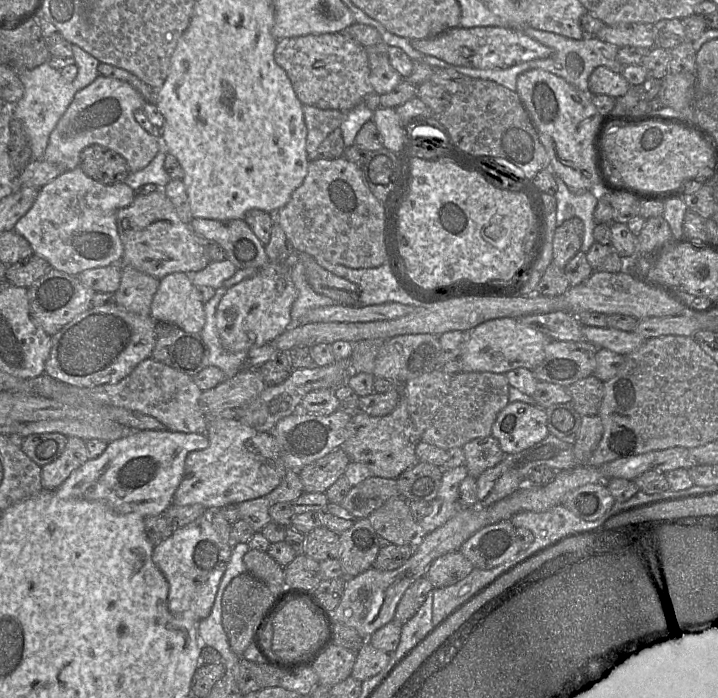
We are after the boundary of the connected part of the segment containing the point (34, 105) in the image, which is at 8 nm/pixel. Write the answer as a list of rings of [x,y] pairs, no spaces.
[[[73,44],[72,50],[75,64],[78,67],[78,74],[71,82],[65,80],[60,71],[51,67],[48,62],[33,70],[16,70],[25,91],[20,100],[9,106],[13,108],[13,116],[22,122],[23,129],[28,135],[32,150],[32,160],[43,160],[49,136],[72,102],[75,94],[90,85],[99,75],[98,65],[100,61],[78,45]]]

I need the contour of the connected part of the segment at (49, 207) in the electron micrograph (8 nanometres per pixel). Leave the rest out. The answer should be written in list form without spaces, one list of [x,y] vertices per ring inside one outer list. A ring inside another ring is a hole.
[[[76,167],[64,171],[44,185],[32,207],[17,221],[13,230],[23,236],[30,243],[34,255],[47,260],[52,269],[77,276],[85,270],[109,266],[121,261],[124,247],[117,230],[116,213],[119,209],[129,206],[135,196],[135,191],[124,182],[103,185]]]

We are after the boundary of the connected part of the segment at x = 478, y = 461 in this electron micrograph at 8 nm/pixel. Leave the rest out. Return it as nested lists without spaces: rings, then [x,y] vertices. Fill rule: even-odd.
[[[491,435],[477,438],[462,447],[468,475],[478,477],[485,470],[500,463],[505,456],[497,439]]]

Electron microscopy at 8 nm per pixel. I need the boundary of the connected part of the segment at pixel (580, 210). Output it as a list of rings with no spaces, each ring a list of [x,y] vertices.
[[[555,176],[557,191],[554,194],[557,201],[556,225],[560,226],[565,220],[579,218],[584,227],[581,251],[587,253],[595,242],[593,230],[596,227],[594,210],[599,200],[599,190],[572,192],[566,183]]]

